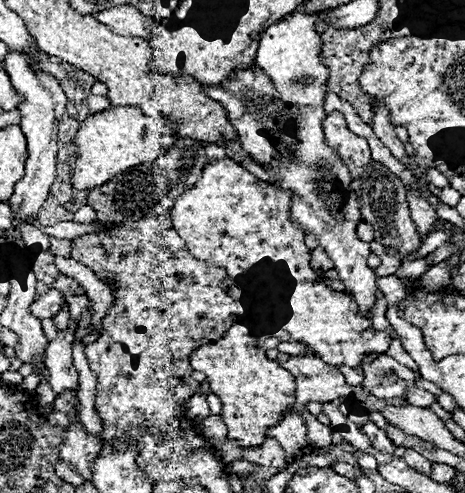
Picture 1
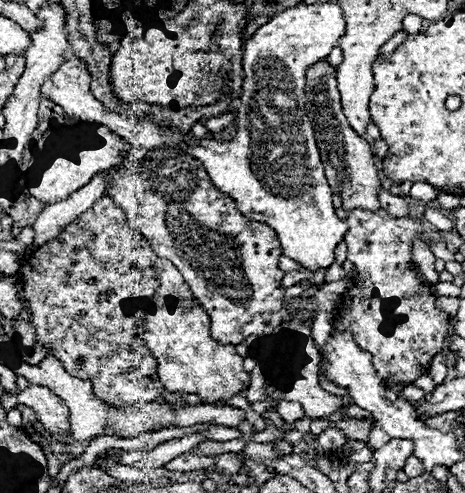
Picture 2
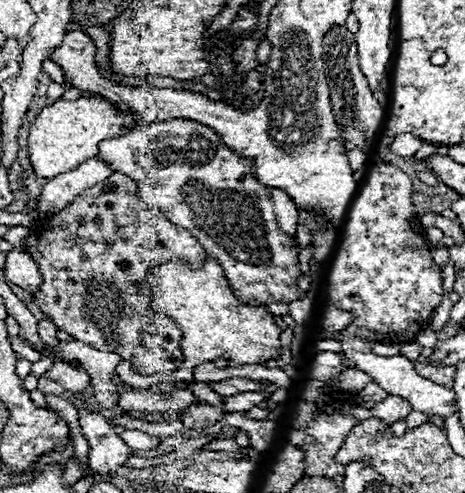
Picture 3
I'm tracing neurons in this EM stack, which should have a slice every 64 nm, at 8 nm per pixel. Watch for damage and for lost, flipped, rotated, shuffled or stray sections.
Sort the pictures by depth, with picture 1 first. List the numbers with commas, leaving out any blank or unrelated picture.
1, 2, 3

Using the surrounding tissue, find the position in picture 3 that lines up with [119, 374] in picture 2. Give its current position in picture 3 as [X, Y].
[140, 346]

